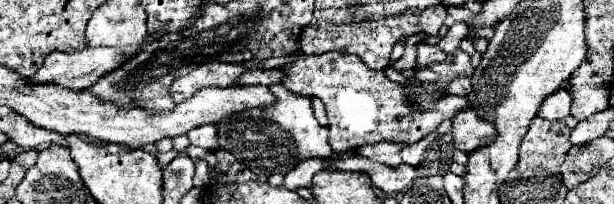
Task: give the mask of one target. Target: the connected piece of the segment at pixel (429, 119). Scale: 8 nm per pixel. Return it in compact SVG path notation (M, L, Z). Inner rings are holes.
M338 51L322 55L300 53L294 63L286 63L280 69L286 71L282 79L286 89L296 95L318 97L326 105L330 145L336 153L350 153L362 143L378 141L412 145L434 131L444 119L454 119L458 111L468 109L464 97L446 95L438 101L434 111L418 111L414 105L406 103L402 85L390 81L384 71L368 69L358 55L344 55Z

